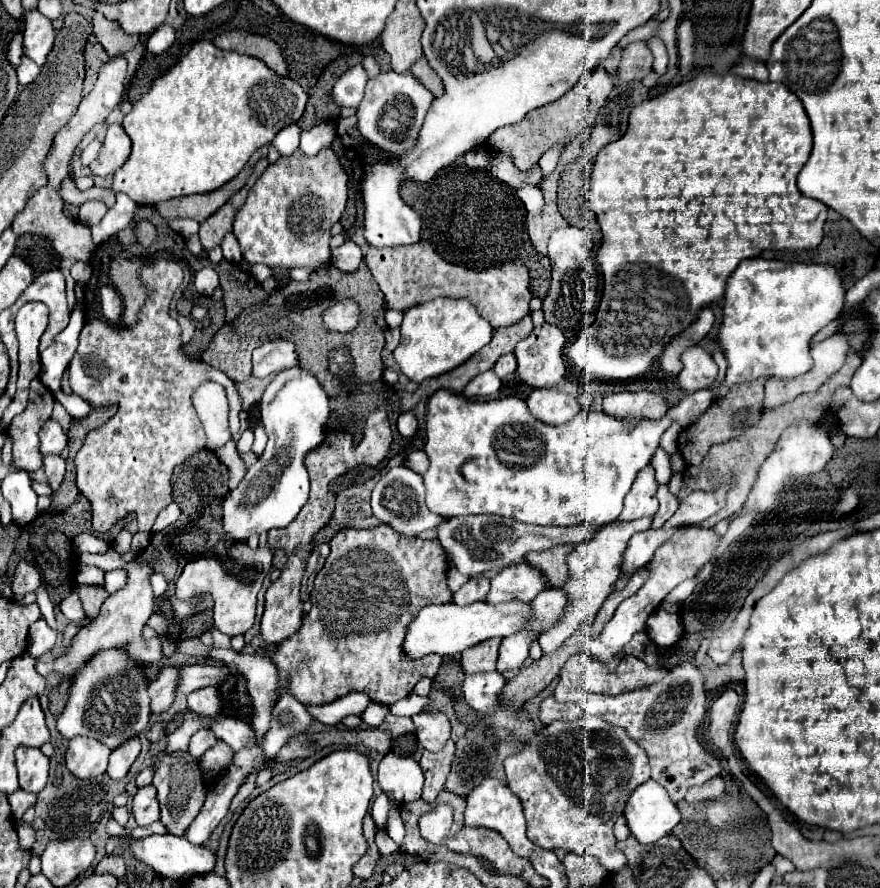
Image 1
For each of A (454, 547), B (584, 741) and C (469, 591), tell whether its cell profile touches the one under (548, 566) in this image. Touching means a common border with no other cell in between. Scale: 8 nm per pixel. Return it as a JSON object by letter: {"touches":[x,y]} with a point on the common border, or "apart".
{"A":{"touches":[548,548]},"B":"apart","C":"apart"}

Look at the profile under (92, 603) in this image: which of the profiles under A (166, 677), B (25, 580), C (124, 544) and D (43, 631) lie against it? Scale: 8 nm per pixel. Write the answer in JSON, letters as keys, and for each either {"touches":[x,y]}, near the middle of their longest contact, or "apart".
{"A":"apart","B":"apart","C":"apart","D":"apart"}

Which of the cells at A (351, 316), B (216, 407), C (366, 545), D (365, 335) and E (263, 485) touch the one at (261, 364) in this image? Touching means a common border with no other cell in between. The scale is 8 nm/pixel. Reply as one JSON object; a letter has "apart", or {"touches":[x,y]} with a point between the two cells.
{"A":"apart","B":"apart","C":"apart","D":{"touches":[274,339]},"E":{"touches":[284,369]}}

